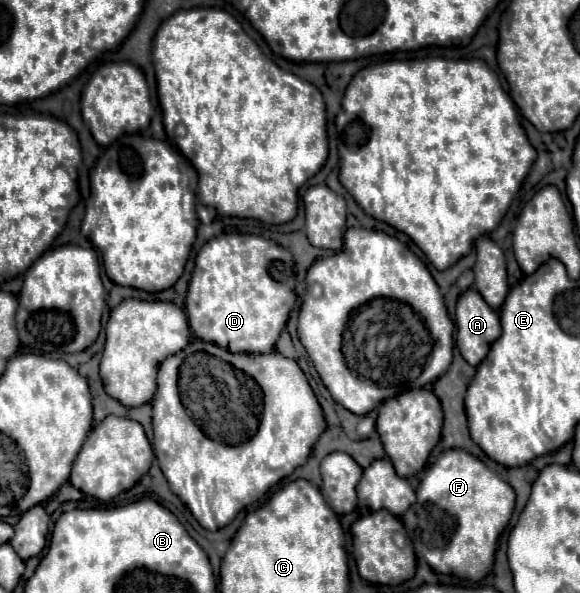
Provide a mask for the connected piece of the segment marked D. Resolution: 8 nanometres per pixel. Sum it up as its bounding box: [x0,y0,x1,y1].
[186,233,294,353]

